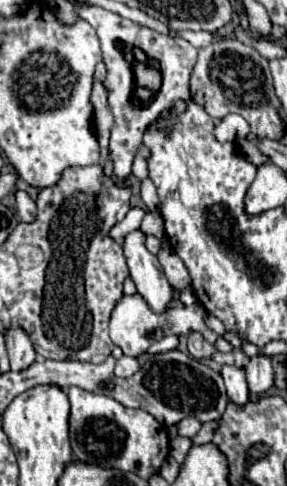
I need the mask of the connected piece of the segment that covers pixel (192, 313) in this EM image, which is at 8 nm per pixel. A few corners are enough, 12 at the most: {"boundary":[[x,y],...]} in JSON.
{"boundary":[[136,292],[122,294],[110,338],[126,356],[144,354],[170,334],[206,328],[200,304],[152,312]]}

